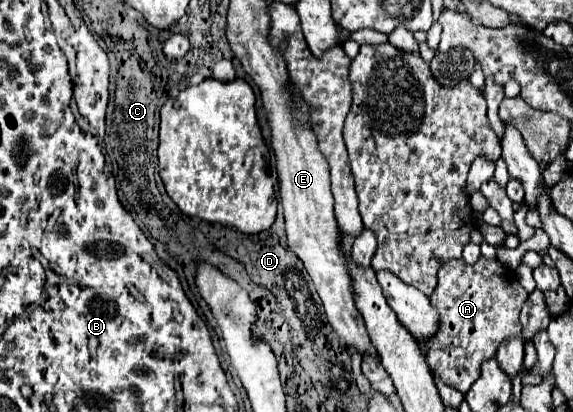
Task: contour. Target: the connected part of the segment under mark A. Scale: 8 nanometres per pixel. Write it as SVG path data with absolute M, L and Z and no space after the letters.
M481 255L475 265L463 259L443 263L439 269L439 285L431 295L431 305L441 315L439 331L431 341L419 345L435 375L453 389L467 393L481 373L481 363L495 355L503 339L521 333L519 311L525 299L527 291L519 285L515 271L497 259L485 259Z

